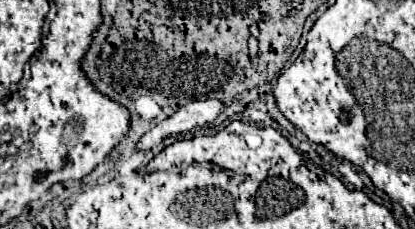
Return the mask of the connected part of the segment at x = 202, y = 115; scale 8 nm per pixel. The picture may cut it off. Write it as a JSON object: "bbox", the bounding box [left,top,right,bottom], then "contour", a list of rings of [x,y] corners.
{"bbox":[139,99,223,149],"contour":[[[205,99],[205,101],[193,101],[175,111],[171,117],[167,117],[163,123],[153,127],[147,135],[141,137],[139,149],[153,149],[159,143],[163,143],[165,137],[169,135],[179,135],[185,133],[193,127],[201,127],[207,123],[213,123],[221,111],[223,111],[223,101],[219,99]]]}

